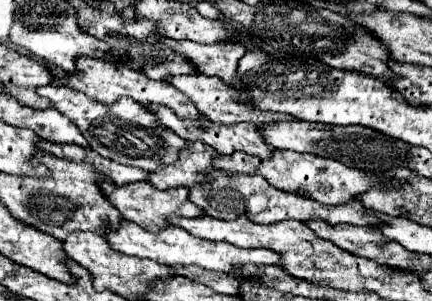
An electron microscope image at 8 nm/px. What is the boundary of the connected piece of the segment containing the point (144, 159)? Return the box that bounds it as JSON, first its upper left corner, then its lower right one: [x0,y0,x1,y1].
[37,84,187,172]

